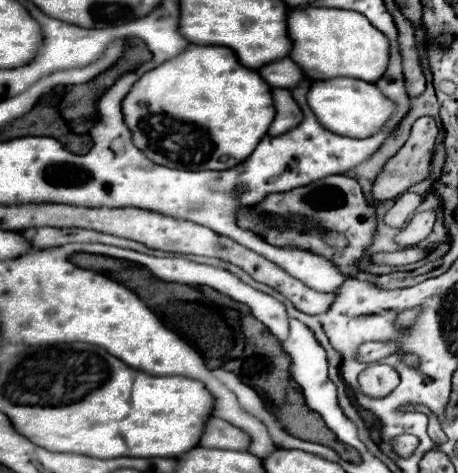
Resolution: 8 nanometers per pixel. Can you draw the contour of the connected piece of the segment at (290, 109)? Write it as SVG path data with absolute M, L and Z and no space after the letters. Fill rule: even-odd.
M274 90L274 102L276 102L276 118L272 122L272 128L268 130L270 136L280 136L290 132L302 122L302 110L292 98L290 90Z

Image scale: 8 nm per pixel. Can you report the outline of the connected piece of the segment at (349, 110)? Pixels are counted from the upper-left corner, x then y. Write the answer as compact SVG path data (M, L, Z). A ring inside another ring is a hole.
M332 78L324 82L312 82L308 90L308 104L324 128L350 138L368 138L376 134L396 112L396 104L386 98L376 84L368 84L356 78Z

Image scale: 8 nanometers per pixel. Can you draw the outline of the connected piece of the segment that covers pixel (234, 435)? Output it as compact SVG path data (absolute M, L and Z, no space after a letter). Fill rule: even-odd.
M212 416L206 424L206 430L202 434L200 446L204 448L220 448L220 450L238 450L244 452L250 446L250 436L230 422L224 422L222 418Z

